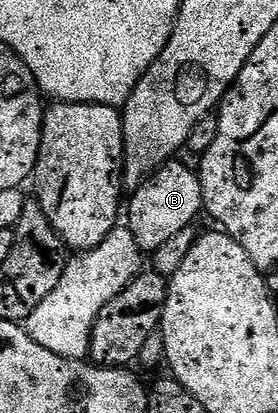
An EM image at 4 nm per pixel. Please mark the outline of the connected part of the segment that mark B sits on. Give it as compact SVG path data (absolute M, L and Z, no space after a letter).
M174 159L165 162L156 173L145 178L132 190L133 198L128 198L127 228L143 251L154 251L175 237L179 232L194 224L197 216L202 216L201 179L181 162Z

